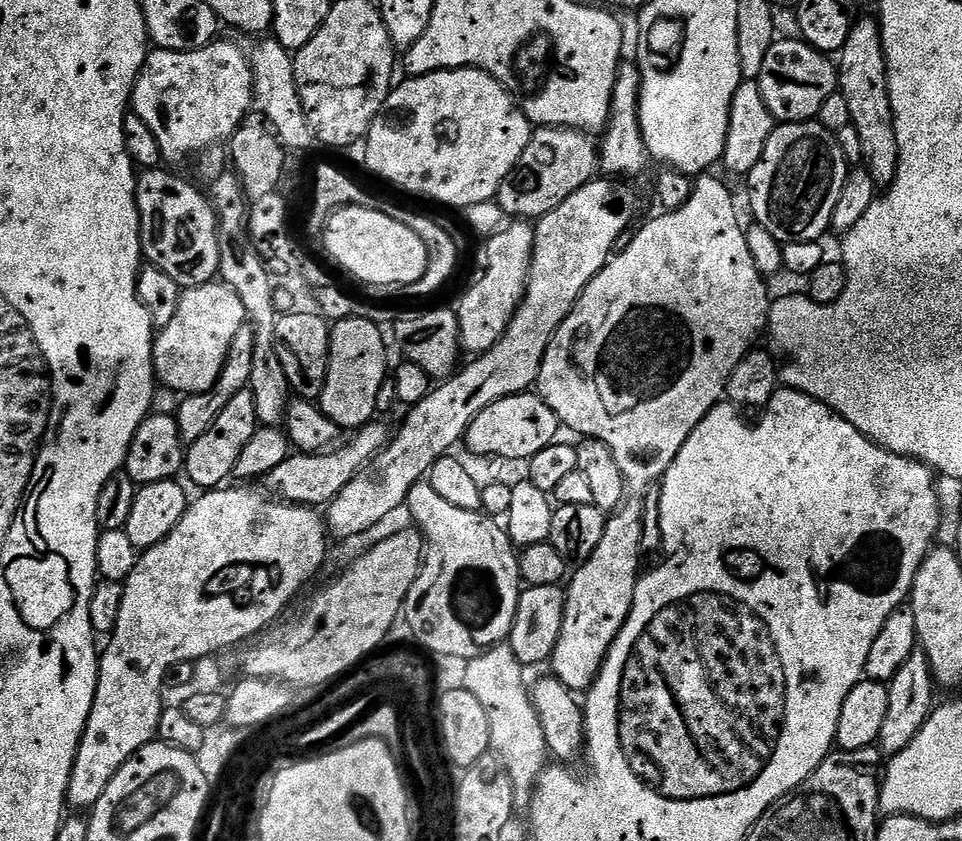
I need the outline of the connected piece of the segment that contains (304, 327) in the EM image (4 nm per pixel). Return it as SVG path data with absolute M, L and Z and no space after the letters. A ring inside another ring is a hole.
M293 310L281 315L274 326L274 350L282 371L286 373L289 389L299 399L319 401L326 386L328 351L330 350L330 324L323 315Z

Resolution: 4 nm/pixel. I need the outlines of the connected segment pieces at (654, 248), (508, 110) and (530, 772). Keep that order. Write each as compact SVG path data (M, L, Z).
M704 176L699 181L698 179L693 183L692 193L690 198L685 204L681 206L676 212L664 212L659 214L628 245L625 243L623 247L619 249L613 255L612 259L609 260L608 265L594 277L584 288L583 294L580 296L580 300L572 307L572 313L564 319L562 326L558 331L552 336L552 341L550 346L546 350L546 354L542 358L542 366L540 367L540 378L538 381L538 394L546 402L546 406L550 406L550 410L554 410L554 414L560 419L561 425L565 429L573 428L574 431L580 435L580 438L591 438L594 440L600 440L603 444L610 449L614 454L614 462L618 462L618 470L622 470L622 478L624 479L625 489L631 490L632 488L636 492L644 492L652 483L655 485L657 482L663 481L664 471L670 467L674 462L674 458L678 454L678 450L682 450L682 446L686 442L686 438L690 438L690 434L698 426L698 422L702 422L702 418L706 418L706 414L713 408L716 404L721 403L725 399L726 389L728 387L728 379L730 374L734 370L734 366L738 366L738 362L742 362L742 358L748 352L753 351L755 342L759 336L765 331L766 325L768 323L768 310L770 307L770 301L768 301L768 288L764 283L766 283L765 277L762 276L758 270L758 267L754 264L754 260L750 254L750 248L747 246L747 238L745 236L745 225L740 225L740 220L736 217L736 204L732 201L732 192L723 184L720 180L715 180L712 176Z
M449 68L424 76L404 78L389 92L363 141L364 164L388 184L467 210L478 202L496 200L504 181L516 171L528 150L534 125L499 82L481 68Z
M506 642L503 644L497 644L495 648L489 648L488 651L483 652L481 656L475 656L473 660L467 661L467 663L463 665L463 668L463 687L468 688L470 690L470 694L474 694L474 698L478 698L478 702L482 702L482 706L486 706L486 718L490 718L490 738L492 739L491 751L495 753L495 755L499 757L499 760L504 763L504 765L506 766L506 770L510 774L510 778L512 779L512 790L514 793L515 803L517 805L519 803L527 805L532 799L532 793L535 789L536 781L539 780L542 773L544 773L544 769L549 767L550 753L548 747L546 746L546 734L542 734L542 722L538 718L538 714L536 713L536 707L532 704L532 694L529 685L527 683L524 685L525 669L518 662L518 658L514 654L514 650Z

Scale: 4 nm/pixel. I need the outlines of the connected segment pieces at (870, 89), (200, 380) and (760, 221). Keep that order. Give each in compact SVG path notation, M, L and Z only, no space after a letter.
M857 19L850 30L850 38L846 38L846 46L838 54L838 90L846 98L850 105L850 125L858 130L858 138L862 138L862 154L864 155L863 167L874 178L877 186L887 186L894 182L900 155L898 154L898 142L894 134L894 122L892 121L892 107L890 106L890 90L888 89L888 63L884 57L884 47L880 37L880 26L875 19Z
M222 282L183 289L170 326L159 329L154 336L152 361L156 367L157 381L184 396L209 392L222 374L234 334L238 334L245 324L242 298L238 298L238 294Z
M819 122L777 123L766 142L766 150L762 150L762 158L758 158L758 166L754 166L754 170L746 177L748 200L756 215L755 223L769 231L782 245L803 240L820 240L823 232L827 233L831 229L834 206L838 206L838 194L842 194L842 186L849 171L850 165L844 159L835 135L824 129Z

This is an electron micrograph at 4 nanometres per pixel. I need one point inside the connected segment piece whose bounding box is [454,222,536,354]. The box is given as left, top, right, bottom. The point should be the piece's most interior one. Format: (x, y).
(488, 306)

